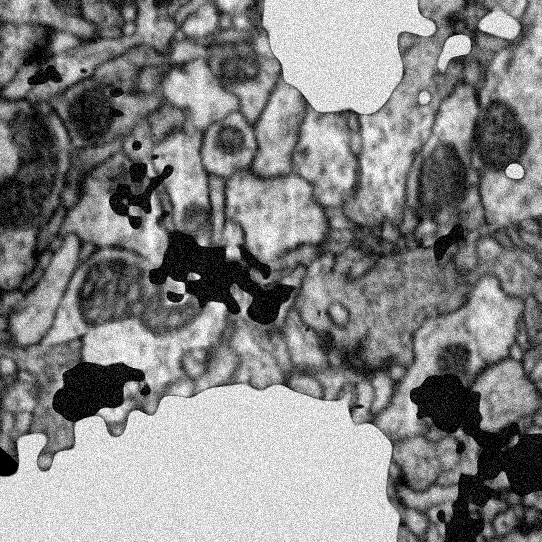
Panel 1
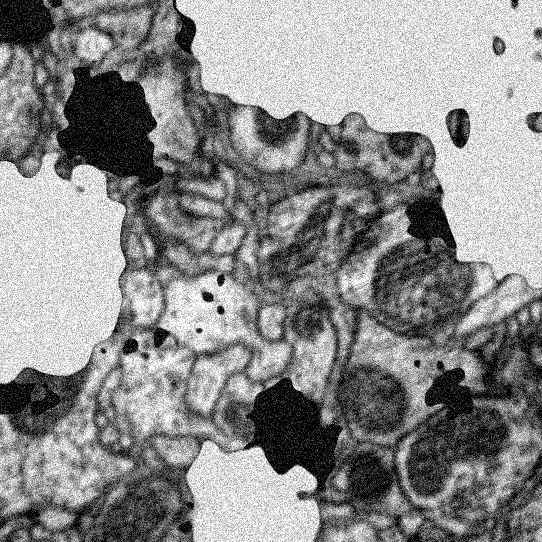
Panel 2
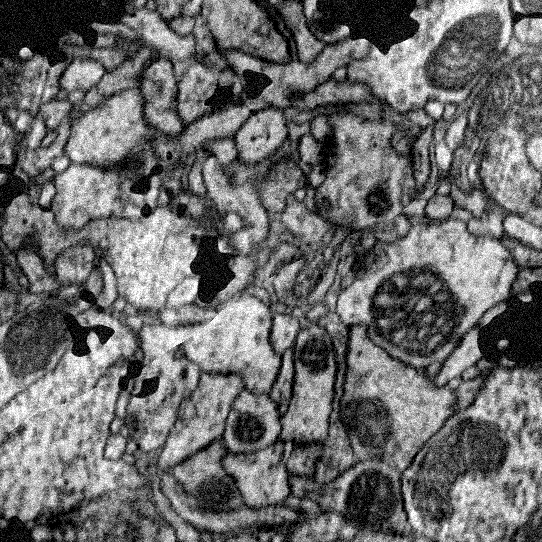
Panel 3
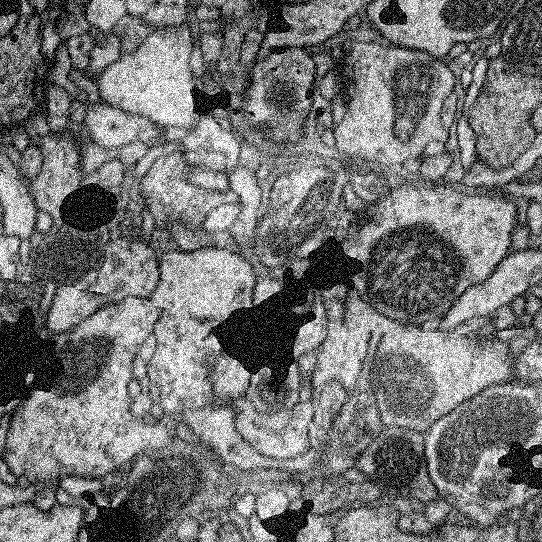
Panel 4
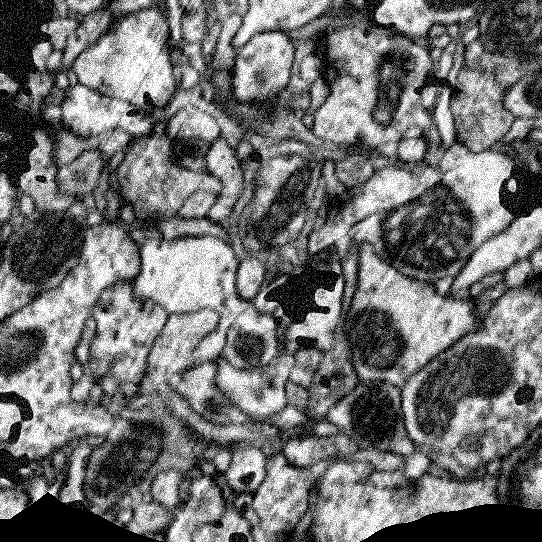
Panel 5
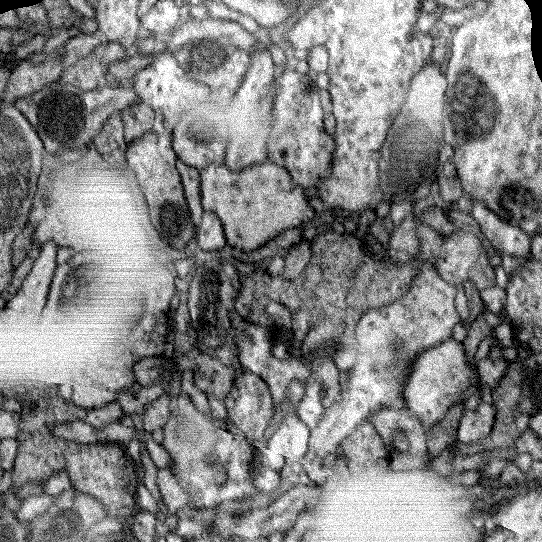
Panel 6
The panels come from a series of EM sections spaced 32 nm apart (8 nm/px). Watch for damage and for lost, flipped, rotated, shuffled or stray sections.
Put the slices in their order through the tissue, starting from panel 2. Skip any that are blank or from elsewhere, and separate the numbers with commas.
2, 4, 5, 3, 6, 1

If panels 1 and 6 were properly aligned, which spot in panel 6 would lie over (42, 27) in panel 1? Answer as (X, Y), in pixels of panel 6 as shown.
(5, 34)

